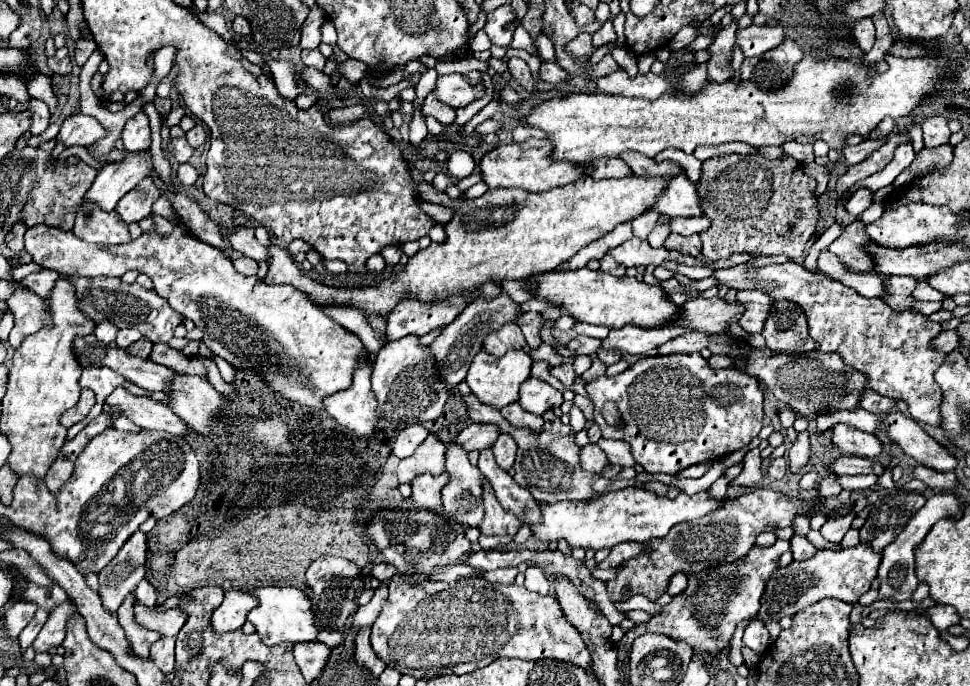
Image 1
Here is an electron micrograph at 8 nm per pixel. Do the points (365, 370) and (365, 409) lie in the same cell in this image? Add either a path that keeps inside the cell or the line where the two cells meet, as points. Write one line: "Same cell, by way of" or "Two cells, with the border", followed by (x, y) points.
Same cell, by way of (361, 393)

